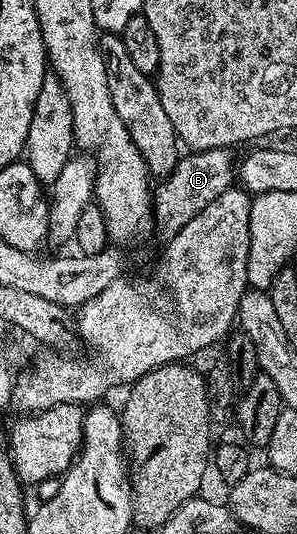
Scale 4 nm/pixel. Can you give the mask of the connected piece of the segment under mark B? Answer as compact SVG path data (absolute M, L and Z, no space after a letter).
M229 147L208 149L207 151L190 151L179 158L178 165L172 174L165 176L162 183L157 184L152 195L152 223L158 226L158 231L163 235L163 240L169 241L174 234L196 213L208 209L220 193L224 193L236 183L236 155Z

